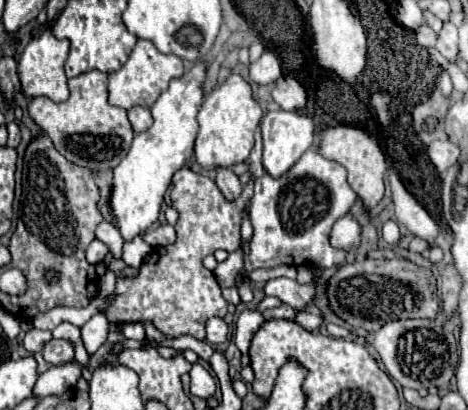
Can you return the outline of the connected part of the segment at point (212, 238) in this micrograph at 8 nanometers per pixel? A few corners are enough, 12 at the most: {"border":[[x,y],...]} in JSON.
{"border":[[173,176],[177,242],[133,280],[117,274],[107,318],[151,320],[203,340],[227,300],[203,258],[237,250],[241,212],[211,178]]}

